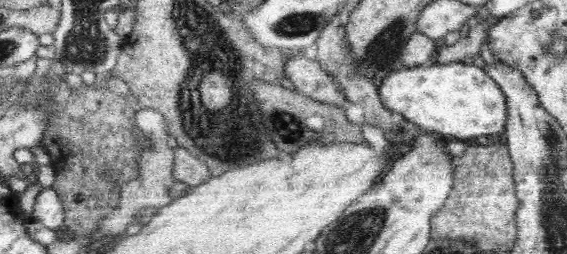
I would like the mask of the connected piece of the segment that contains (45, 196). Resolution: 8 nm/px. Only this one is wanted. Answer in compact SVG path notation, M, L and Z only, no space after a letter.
M52 187L42 188L36 196L31 218L44 224L46 228L60 228L65 220L65 212L59 194Z

